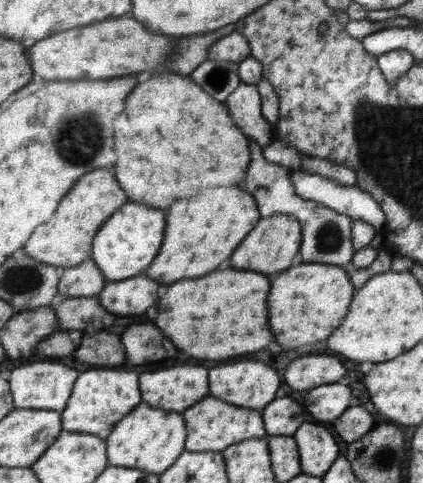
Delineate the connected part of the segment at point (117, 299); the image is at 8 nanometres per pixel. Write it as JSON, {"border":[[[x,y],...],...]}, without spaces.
{"border":[[[142,275],[108,281],[98,297],[100,303],[112,313],[142,315],[158,301],[158,283]]]}

